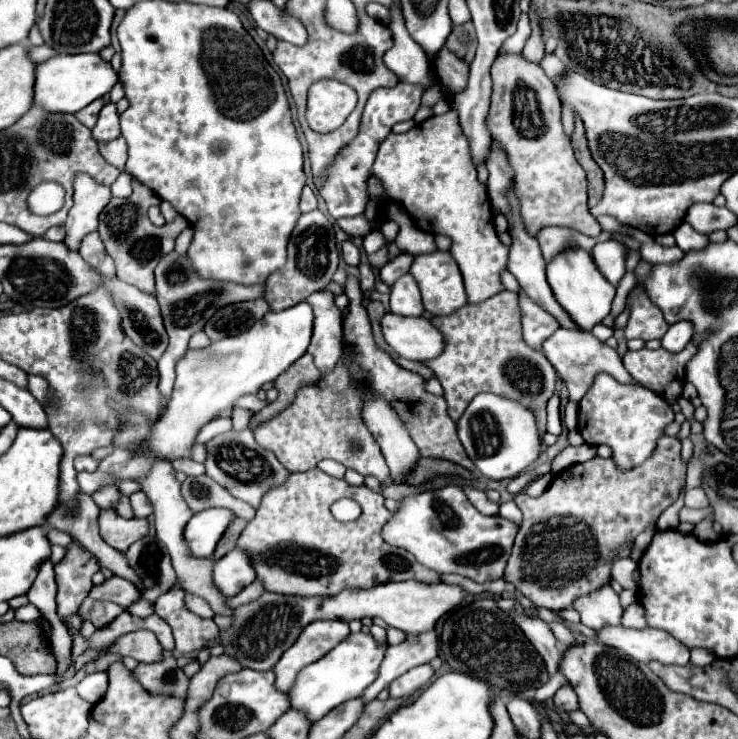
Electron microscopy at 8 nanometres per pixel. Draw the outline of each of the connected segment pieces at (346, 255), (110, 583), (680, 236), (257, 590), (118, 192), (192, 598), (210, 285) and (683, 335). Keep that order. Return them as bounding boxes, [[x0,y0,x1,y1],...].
[[343,240,361,266],[89,576,141,608],[673,222,707,252],[229,580,265,608],[111,174,131,198],[185,594,213,618],[155,252,265,412],[661,320,693,354]]

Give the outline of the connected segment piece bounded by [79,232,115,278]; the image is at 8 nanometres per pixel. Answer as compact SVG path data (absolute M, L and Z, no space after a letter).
M97 232L87 234L87 236L83 238L81 248L79 248L79 254L81 254L81 258L83 258L93 270L97 270L101 276L105 276L105 278L115 276L113 260L111 260L109 254L105 252L105 246L103 246L103 242L101 242L101 238L99 238Z

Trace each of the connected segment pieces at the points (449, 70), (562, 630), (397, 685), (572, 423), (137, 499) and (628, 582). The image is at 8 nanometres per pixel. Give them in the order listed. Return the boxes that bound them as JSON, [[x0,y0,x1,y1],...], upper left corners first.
[[433,48,469,92],[551,624,575,648],[391,664,433,698],[563,402,577,430],[129,492,153,518],[611,558,639,590]]

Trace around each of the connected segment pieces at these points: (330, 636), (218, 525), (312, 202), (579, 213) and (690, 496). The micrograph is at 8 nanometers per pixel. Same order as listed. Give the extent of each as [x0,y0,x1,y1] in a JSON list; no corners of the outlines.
[[273,620,349,692],[185,508,235,558],[299,186,317,212],[487,54,601,236],[685,488,709,508]]

